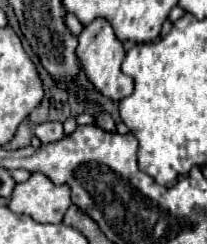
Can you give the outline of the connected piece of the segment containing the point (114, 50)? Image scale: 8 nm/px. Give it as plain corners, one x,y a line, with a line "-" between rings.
96,19
92,25
84,27
84,31
78,37
76,57
78,57
78,61
80,61
80,65
86,73
86,79
104,97
108,97
112,101
122,101
124,97
128,97
134,91
134,79
120,71
120,65
122,65
122,59
124,59
124,47
116,39
116,35
114,35
108,21

